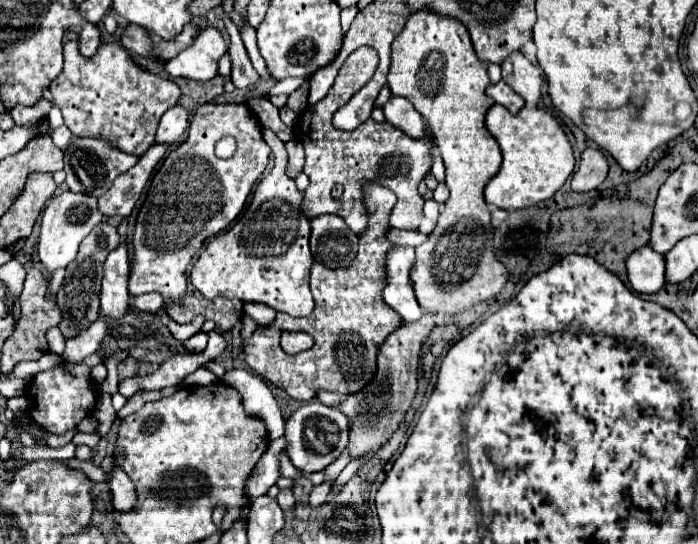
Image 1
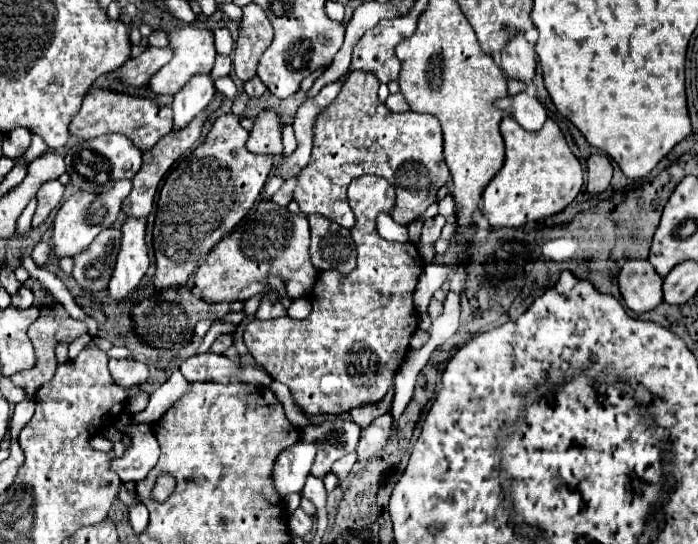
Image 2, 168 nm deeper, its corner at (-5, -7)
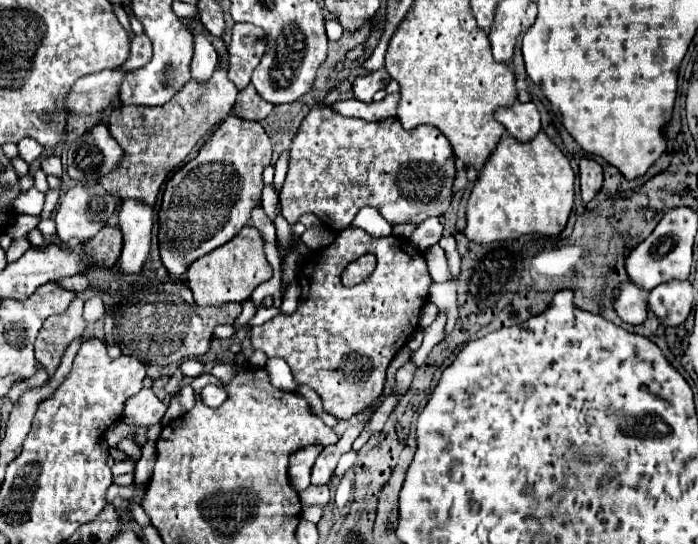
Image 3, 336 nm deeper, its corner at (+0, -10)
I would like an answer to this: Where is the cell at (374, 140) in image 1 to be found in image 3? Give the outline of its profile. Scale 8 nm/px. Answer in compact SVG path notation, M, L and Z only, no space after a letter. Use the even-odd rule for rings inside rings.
M314 105L304 117L290 147L290 167L280 191L280 209L290 225L304 213L314 213L334 233L346 229L354 215L364 207L376 207L390 223L422 223L428 217L446 213L452 199L452 181L456 177L452 149L448 139L432 125L404 129L396 117L368 123L358 117L344 117L330 105Z

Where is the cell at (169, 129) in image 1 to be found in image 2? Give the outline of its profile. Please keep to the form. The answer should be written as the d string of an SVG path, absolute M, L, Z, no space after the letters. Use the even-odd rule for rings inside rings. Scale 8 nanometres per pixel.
M211 74L193 76L193 80L189 80L189 84L173 96L171 104L171 110L175 114L173 130L185 128L201 112L201 108L205 108L211 102L215 92L217 90Z

